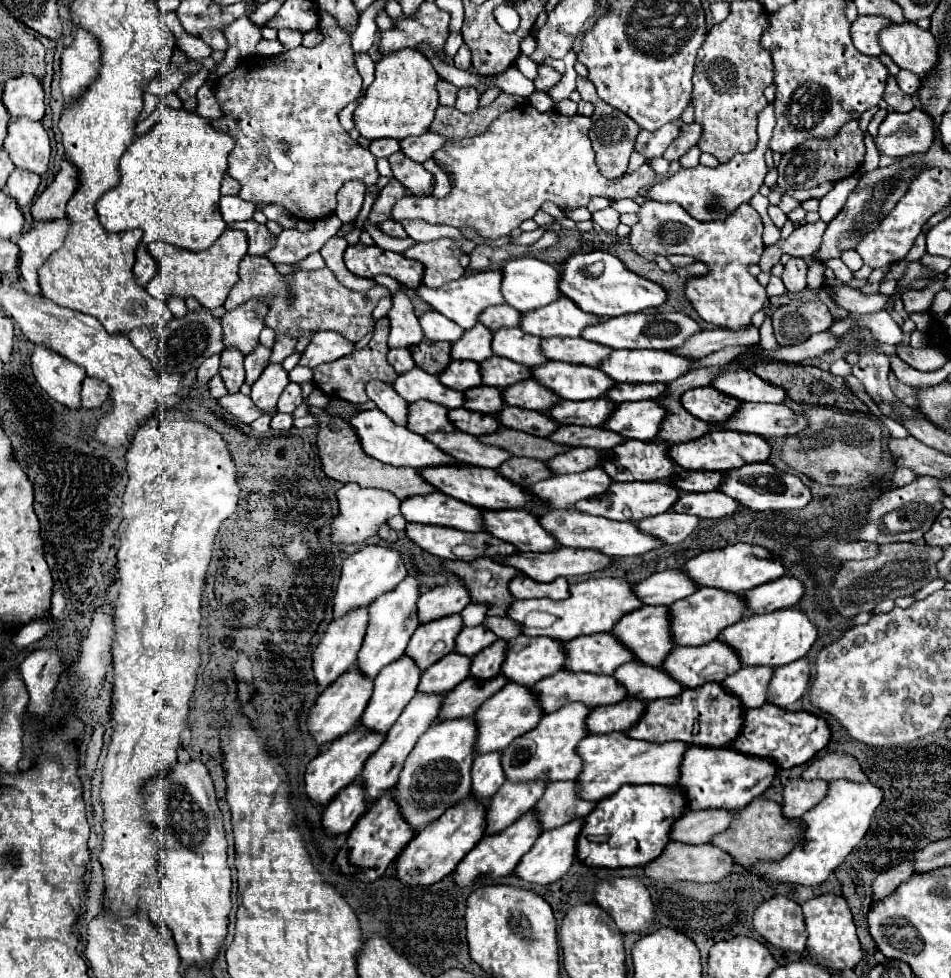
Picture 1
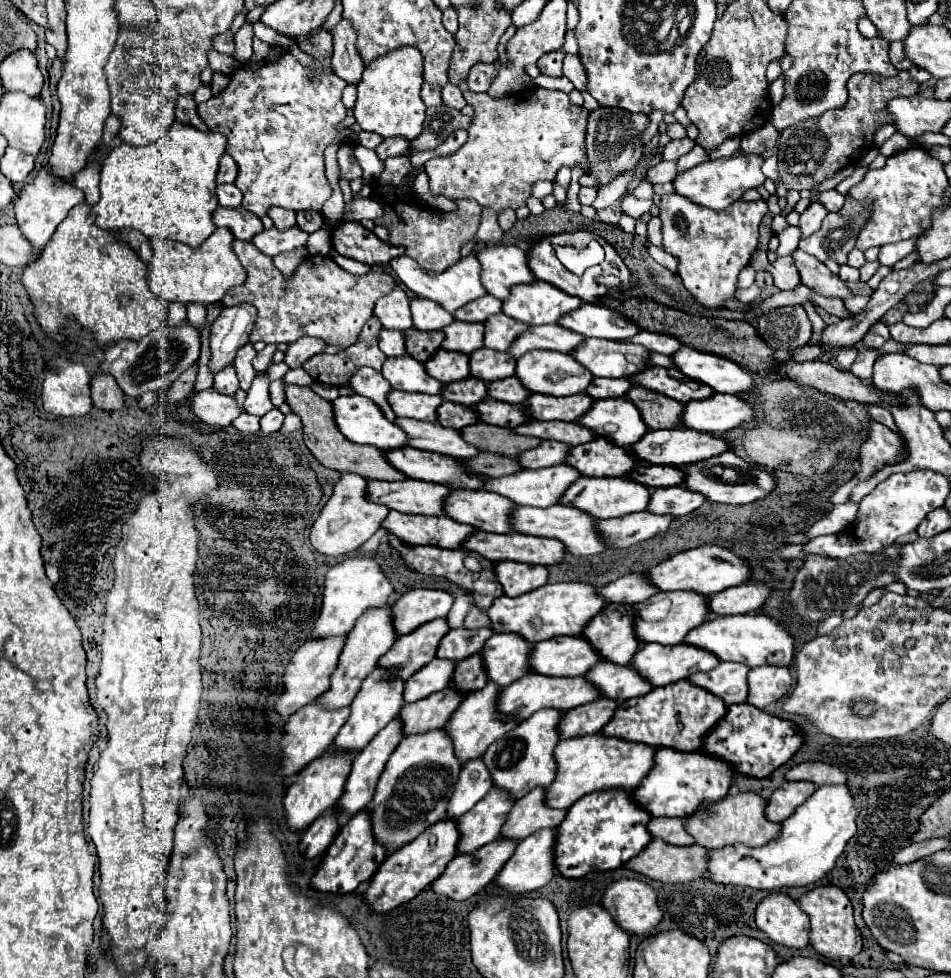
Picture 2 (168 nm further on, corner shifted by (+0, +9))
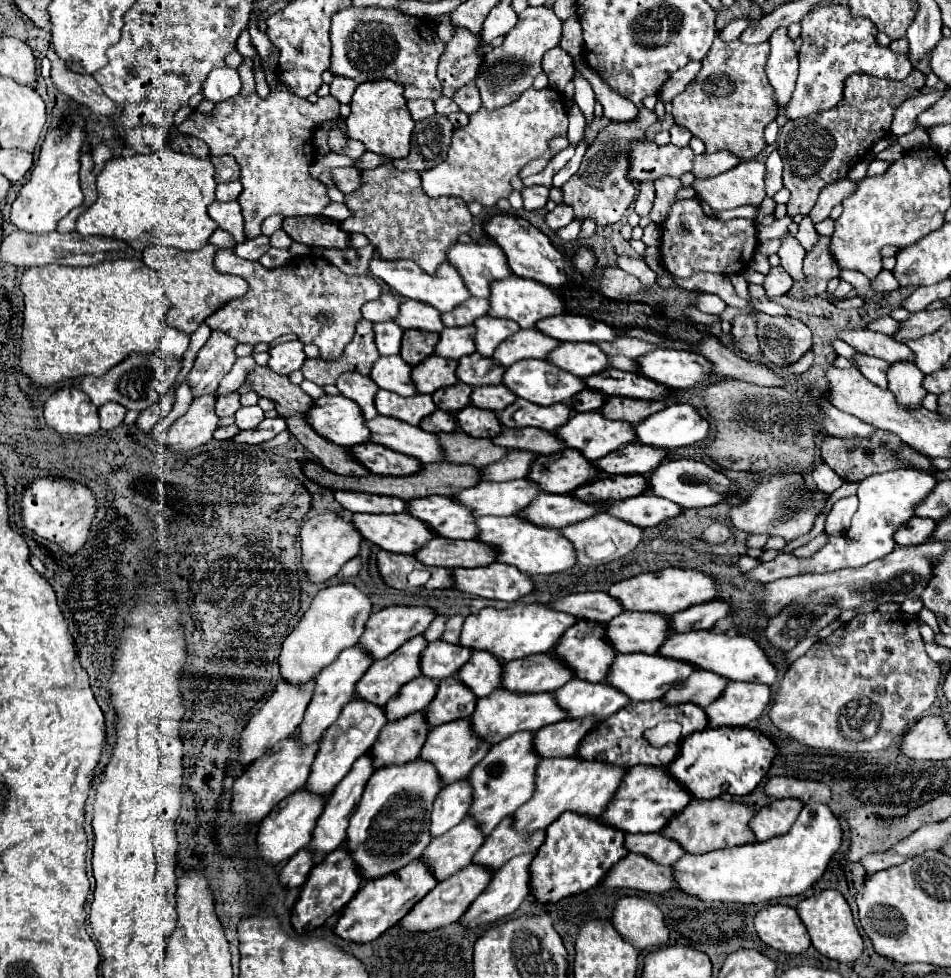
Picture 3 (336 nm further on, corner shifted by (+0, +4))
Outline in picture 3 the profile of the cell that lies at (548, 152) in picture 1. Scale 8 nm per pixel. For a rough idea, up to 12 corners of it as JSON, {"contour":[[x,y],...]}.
{"contour":[[530,89],[480,107],[446,161],[428,197],[494,207],[512,177],[566,137],[564,95]]}

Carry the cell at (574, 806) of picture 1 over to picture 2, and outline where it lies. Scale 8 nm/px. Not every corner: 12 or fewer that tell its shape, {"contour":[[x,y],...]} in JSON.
{"contour":[[544,788],[514,802],[500,836],[520,842],[558,828],[566,810],[544,804]]}

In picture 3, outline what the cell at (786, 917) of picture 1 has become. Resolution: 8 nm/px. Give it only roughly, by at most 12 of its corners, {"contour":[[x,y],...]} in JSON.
{"contour":[[764,905],[758,937],[784,953],[810,947],[806,925],[788,905]]}

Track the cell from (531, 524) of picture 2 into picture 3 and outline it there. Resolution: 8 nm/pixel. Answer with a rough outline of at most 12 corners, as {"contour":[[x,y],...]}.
{"contour":[[518,515],[478,517],[478,539],[528,575],[566,571],[576,549],[560,529]]}

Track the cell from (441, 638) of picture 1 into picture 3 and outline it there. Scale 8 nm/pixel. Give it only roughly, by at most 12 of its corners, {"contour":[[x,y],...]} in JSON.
{"contour":[[416,635],[374,661],[356,695],[388,703],[420,675],[426,637]]}

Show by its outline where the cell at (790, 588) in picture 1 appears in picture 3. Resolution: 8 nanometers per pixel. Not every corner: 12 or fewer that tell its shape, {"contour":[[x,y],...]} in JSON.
{"contour":[[708,601],[672,615],[674,633],[712,629],[728,617],[728,601]]}

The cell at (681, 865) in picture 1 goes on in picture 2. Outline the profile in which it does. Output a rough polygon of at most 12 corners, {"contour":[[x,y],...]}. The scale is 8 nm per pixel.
{"contour":[[654,838],[624,868],[664,884],[706,876],[708,850]]}

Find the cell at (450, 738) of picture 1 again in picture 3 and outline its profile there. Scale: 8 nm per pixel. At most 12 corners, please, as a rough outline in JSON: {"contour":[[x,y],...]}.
{"contour":[[420,757],[380,767],[346,839],[364,879],[432,841],[444,783]]}

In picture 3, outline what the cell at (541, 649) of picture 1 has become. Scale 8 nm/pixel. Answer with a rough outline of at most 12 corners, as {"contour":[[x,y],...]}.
{"contour":[[474,651],[458,673],[476,697],[502,685],[502,661]]}

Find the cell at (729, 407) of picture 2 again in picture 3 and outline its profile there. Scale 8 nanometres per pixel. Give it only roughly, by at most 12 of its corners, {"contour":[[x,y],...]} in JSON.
{"contour":[[676,403],[634,425],[638,443],[676,449],[704,441],[710,423]]}

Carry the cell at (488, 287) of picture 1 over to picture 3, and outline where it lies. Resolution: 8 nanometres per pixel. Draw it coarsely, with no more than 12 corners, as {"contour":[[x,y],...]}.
{"contour":[[408,259],[370,261],[370,273],[396,293],[456,309],[472,295],[462,275],[444,263],[434,275]]}

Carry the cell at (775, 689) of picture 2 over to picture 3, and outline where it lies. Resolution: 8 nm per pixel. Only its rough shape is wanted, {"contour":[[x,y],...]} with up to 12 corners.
{"contour":[[728,683],[710,727],[750,725],[770,703],[762,683]]}

